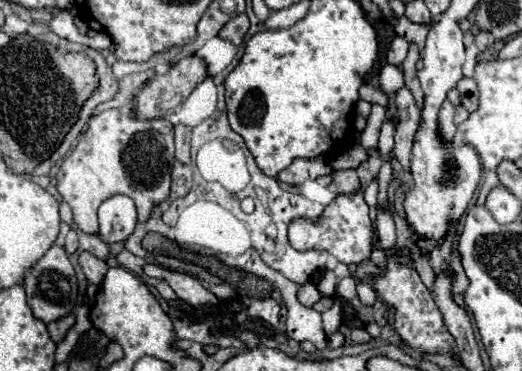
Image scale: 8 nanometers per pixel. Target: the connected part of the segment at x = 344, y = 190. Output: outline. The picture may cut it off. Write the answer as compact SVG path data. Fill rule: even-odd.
M346 169L346 171L334 171L332 173L332 183L330 183L330 191L336 195L350 195L360 191L360 179L356 175L354 169Z

